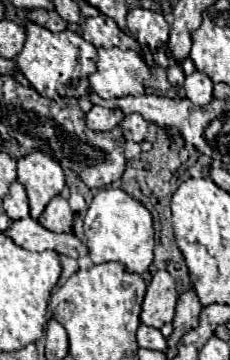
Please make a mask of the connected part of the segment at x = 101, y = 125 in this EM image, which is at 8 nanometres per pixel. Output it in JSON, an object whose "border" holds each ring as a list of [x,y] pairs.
{"border":[[[93,106],[91,112],[87,114],[87,126],[91,130],[97,132],[109,132],[115,126],[121,124],[121,120],[125,118],[125,114],[121,110],[111,110],[111,108],[101,108],[101,106]]]}

